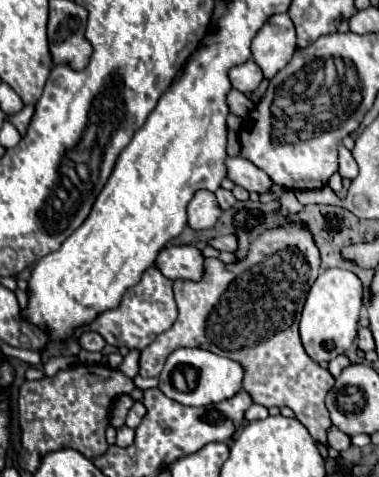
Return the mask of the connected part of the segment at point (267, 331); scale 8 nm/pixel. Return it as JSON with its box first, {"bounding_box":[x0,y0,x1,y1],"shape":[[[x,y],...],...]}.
{"bounding_box":[139,221,335,447],"shape":[[[289,221],[285,225],[261,231],[249,247],[245,259],[235,263],[223,263],[221,259],[205,259],[203,261],[203,277],[199,281],[175,281],[175,301],[179,309],[179,317],[173,327],[161,333],[149,347],[141,351],[139,375],[141,377],[159,377],[167,357],[173,349],[179,347],[199,347],[207,349],[215,355],[229,357],[237,361],[243,371],[243,389],[251,395],[251,399],[259,405],[271,407],[291,407],[295,417],[309,429],[311,437],[327,447],[327,431],[331,427],[329,411],[325,407],[325,395],[333,387],[335,379],[323,367],[319,367],[303,349],[299,339],[299,319],[303,311],[303,303],[307,299],[307,291],[315,283],[321,267],[321,255],[307,227],[299,221]]]}

